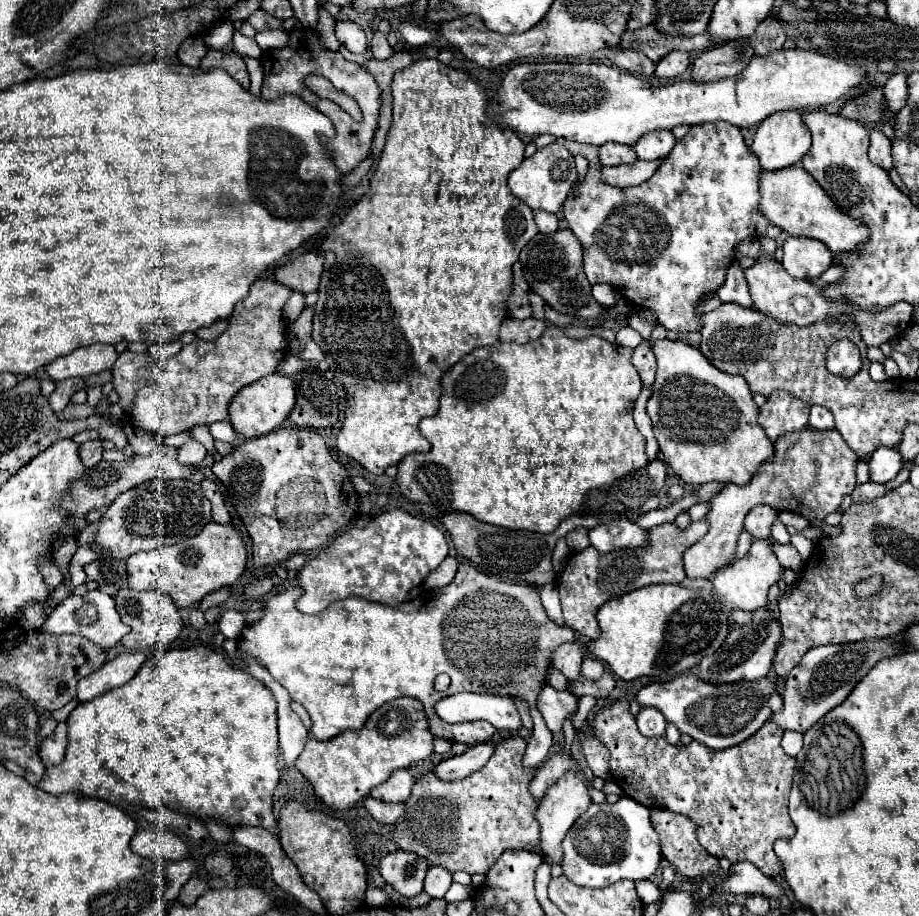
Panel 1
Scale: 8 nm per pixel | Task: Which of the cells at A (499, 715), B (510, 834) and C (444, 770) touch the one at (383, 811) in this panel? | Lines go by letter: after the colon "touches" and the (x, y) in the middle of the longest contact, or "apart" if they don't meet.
A: apart
B: touches (402, 814)
C: apart

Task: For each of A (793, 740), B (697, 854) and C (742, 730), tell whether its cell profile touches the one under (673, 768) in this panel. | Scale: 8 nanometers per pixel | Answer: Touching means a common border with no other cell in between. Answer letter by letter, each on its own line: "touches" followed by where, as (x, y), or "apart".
A: touches (782, 747)
B: touches (695, 828)
C: touches (730, 746)

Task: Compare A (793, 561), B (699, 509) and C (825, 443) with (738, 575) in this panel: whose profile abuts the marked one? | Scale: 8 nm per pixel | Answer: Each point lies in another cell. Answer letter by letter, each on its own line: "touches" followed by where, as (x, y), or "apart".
A: touches (774, 554)
B: apart
C: touches (721, 569)

